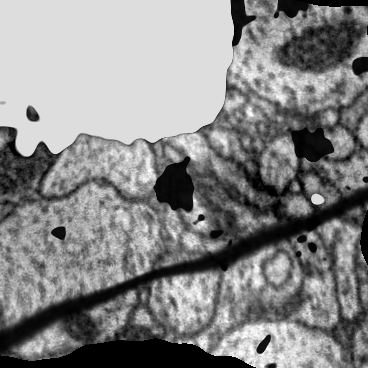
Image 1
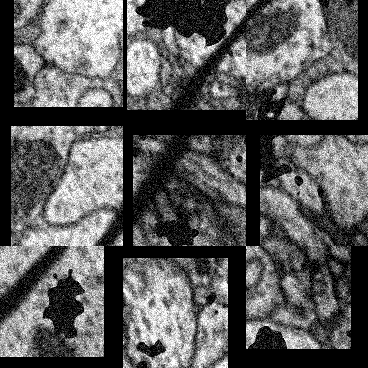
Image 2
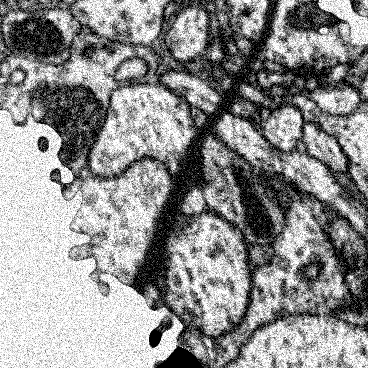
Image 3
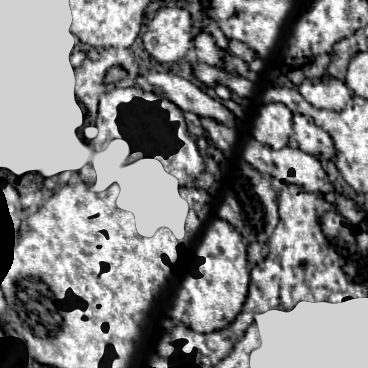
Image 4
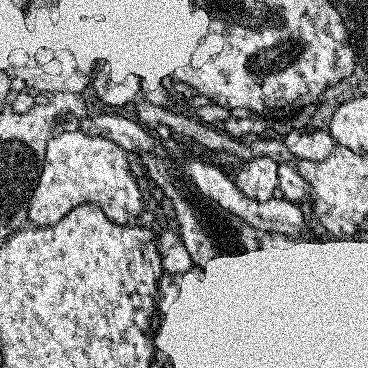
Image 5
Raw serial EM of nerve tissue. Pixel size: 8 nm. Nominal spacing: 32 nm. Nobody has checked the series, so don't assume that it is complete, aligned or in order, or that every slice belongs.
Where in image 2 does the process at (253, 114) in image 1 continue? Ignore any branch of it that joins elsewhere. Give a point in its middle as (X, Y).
(221, 92)

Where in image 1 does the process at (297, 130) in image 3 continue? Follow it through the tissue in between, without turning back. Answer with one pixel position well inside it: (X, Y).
(279, 163)

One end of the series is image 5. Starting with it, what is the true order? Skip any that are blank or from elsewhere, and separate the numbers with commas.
5, 4, 3, 2, 1

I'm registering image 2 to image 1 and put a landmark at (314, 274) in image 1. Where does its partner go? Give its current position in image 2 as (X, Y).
(288, 274)

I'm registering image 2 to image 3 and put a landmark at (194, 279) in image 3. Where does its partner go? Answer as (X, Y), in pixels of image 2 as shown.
(152, 330)

